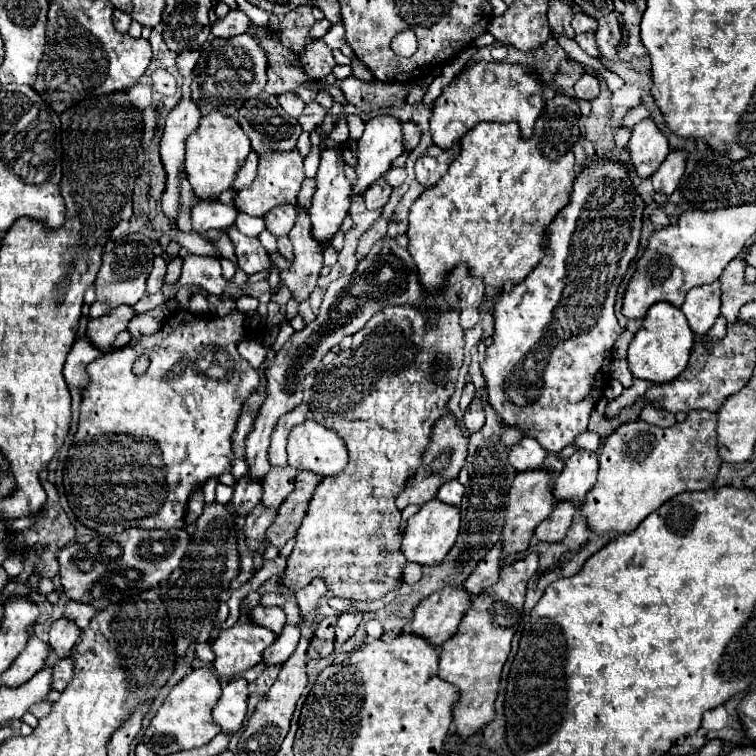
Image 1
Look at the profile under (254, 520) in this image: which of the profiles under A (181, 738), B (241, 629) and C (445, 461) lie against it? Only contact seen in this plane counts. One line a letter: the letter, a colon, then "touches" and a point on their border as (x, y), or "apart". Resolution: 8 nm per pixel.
A: apart
B: apart
C: apart

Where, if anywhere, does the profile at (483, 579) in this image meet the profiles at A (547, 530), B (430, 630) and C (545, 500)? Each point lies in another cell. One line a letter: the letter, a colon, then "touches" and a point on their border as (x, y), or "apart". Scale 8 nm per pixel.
A: apart
B: touches (466, 592)
C: touches (501, 549)

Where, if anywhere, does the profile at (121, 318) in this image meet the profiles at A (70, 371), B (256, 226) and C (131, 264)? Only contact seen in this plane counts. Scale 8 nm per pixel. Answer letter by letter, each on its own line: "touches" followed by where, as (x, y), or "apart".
A: touches (93, 343)
B: apart
C: touches (110, 309)

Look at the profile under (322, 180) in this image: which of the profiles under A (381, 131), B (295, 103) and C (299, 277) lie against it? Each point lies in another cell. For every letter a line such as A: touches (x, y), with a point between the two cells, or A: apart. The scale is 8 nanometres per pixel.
A: touches (349, 192)
B: apart
C: touches (311, 231)

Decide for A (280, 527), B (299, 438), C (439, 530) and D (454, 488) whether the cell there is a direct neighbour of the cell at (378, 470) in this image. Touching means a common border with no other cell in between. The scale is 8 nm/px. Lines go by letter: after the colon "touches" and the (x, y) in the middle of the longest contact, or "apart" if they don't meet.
A: touches (307, 507)
B: touches (341, 439)
C: touches (401, 550)
D: apart

